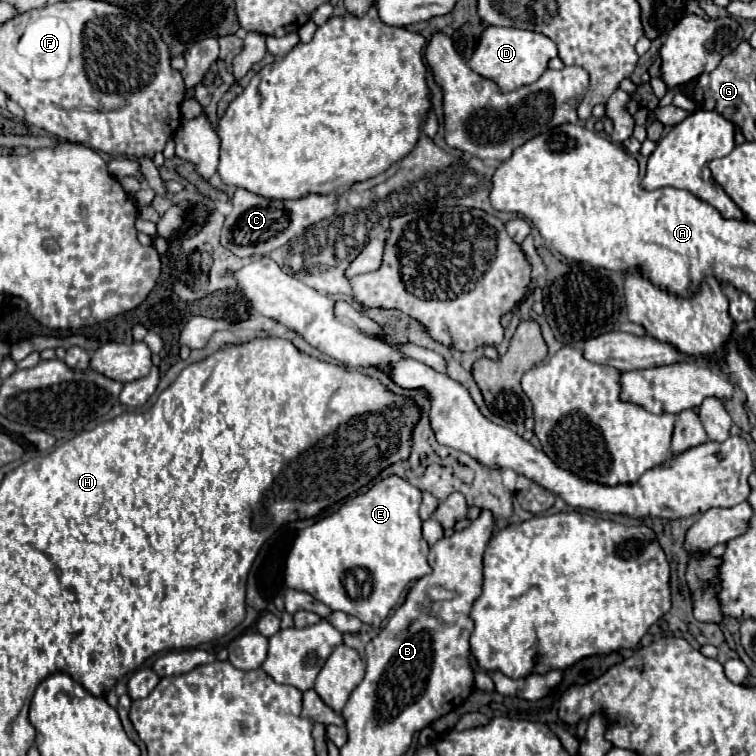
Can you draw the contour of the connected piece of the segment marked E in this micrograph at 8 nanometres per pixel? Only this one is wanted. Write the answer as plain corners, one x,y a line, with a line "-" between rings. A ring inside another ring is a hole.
390,475
380,483
372,485
366,493
346,499
338,511
332,515
324,515
320,521
314,521
310,527
302,529
288,553
284,581
290,589
300,589
328,605
330,609
340,609
344,613
352,613
360,617
362,623
380,625
382,619
390,613
400,593
408,583
420,579
430,573
428,569
428,543
422,537
422,521
418,517
418,507
422,501
422,491
398,475
-
356,569
366,571
368,579
374,581
356,581
352,575

